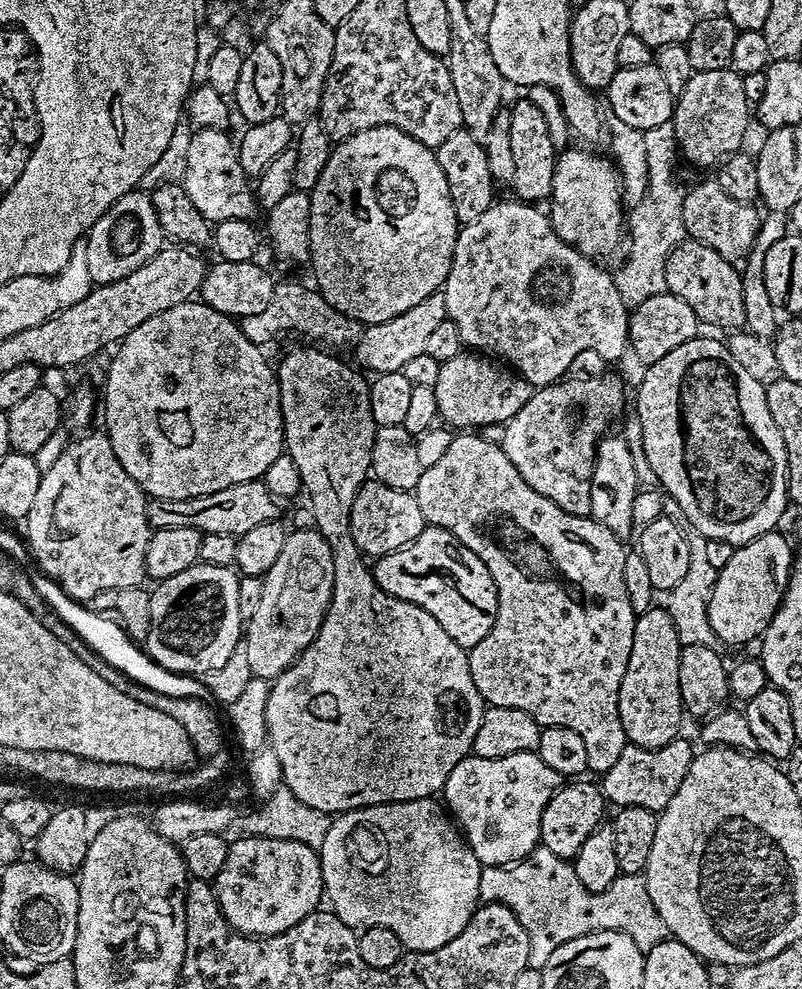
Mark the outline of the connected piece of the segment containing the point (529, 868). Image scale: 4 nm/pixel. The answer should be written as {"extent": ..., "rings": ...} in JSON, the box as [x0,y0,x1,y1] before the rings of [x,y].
{"extent":[480,846,666,969],"rings":[[[543,846],[537,847],[527,860],[513,866],[481,867],[480,900],[484,904],[501,904],[517,916],[529,935],[530,968],[547,969],[559,948],[602,932],[626,934],[645,954],[666,939],[664,923],[650,898],[643,875],[622,874],[607,892],[591,892],[582,886],[569,861]]]}

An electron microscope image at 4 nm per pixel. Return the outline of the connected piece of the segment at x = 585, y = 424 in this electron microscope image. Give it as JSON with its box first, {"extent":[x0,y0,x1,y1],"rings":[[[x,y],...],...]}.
{"extent":[502,376,624,517],"rings":[[[576,376],[573,380],[561,378],[555,384],[546,384],[535,389],[532,397],[508,423],[503,425],[502,447],[506,458],[514,462],[518,474],[542,498],[550,498],[562,510],[575,516],[591,517],[590,490],[592,471],[596,465],[596,445],[604,439],[612,420],[624,412],[624,384],[616,376]]]}

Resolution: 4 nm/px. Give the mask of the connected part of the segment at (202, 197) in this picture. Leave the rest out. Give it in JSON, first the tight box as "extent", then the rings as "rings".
{"extent":[182,128,258,222],"rings":[[[197,128],[192,132],[188,145],[184,148],[184,180],[182,186],[194,202],[198,214],[202,214],[209,222],[218,220],[252,220],[258,212],[256,193],[250,183],[250,177],[244,173],[240,165],[240,157],[234,147],[234,140],[228,137],[229,133],[220,129]]]}

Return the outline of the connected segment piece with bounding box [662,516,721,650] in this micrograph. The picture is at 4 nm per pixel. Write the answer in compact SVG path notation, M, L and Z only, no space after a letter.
M683 516L673 517L674 526L686 536L686 546L689 547L690 563L682 582L665 595L663 607L671 616L674 622L675 632L682 646L686 645L702 645L710 646L711 649L718 650L721 647L720 639L714 632L714 628L710 626L709 620L709 598L712 593L714 582L717 580L719 569L716 569L710 563L707 557L706 542L708 537L696 529L693 529L689 519Z

